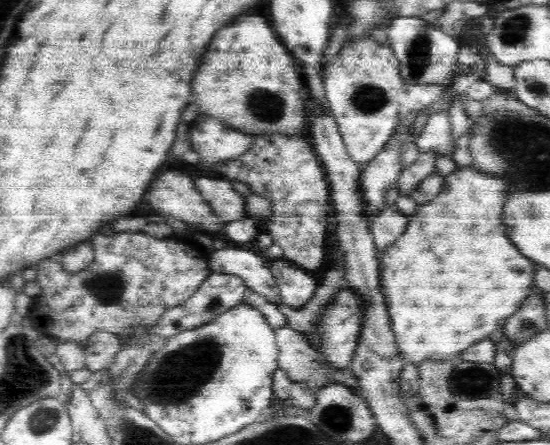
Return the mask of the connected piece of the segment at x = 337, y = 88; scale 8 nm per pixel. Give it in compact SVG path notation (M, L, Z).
M372 36L348 39L338 53L338 57L329 61L325 69L325 96L329 100L330 111L337 122L346 150L352 159L361 166L366 166L395 134L404 132L411 126L422 109L433 104L439 105L445 85L427 83L427 85L409 85L399 73L399 61L388 44L377 43Z

